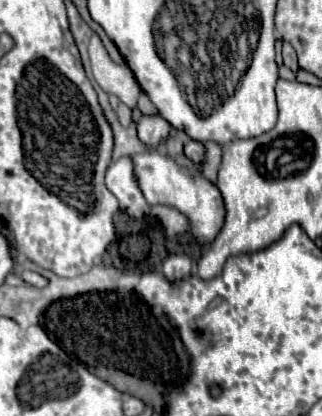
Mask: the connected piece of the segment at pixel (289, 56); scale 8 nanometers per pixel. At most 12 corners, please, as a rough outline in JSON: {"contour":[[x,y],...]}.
{"contour":[[283,41],[283,63],[293,73],[299,71],[291,43]]}

